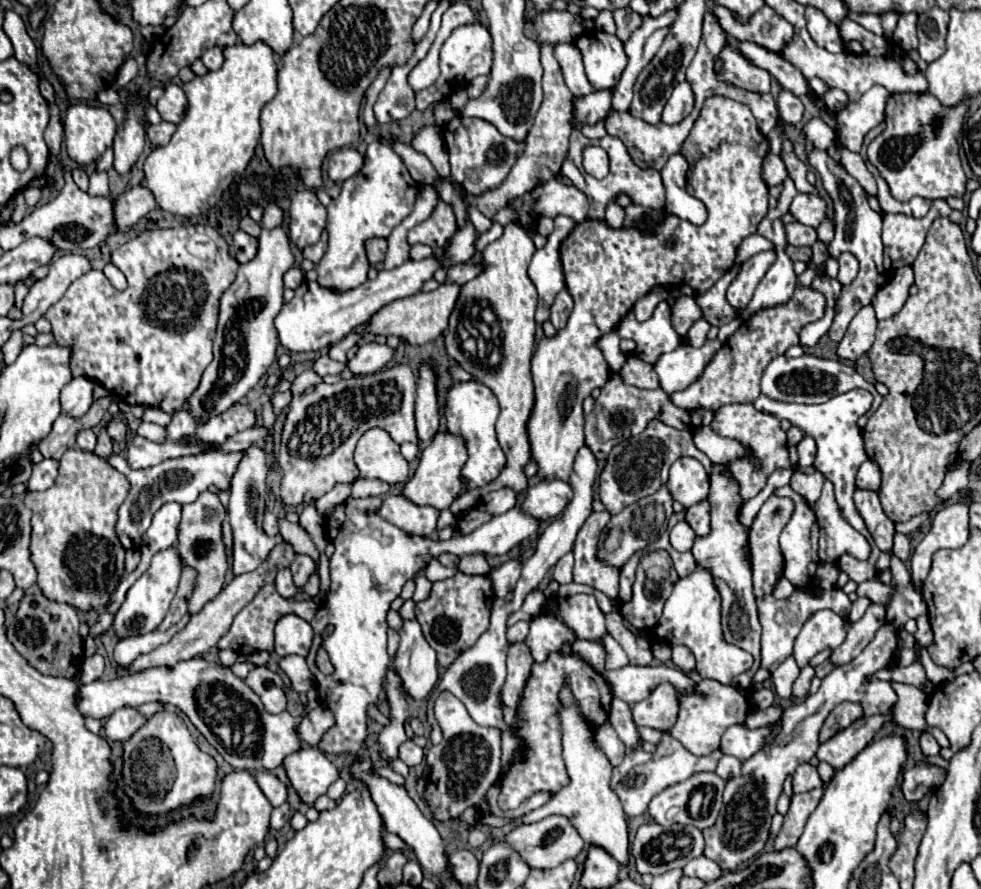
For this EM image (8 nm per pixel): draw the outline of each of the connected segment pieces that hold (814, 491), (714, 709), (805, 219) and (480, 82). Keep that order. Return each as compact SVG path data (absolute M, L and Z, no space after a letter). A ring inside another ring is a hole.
M794 472L790 478L790 486L802 494L808 502L816 502L816 498L820 496L820 490L825 482L825 478L820 472L814 474L802 474L802 472Z
M702 680L696 690L698 690L698 694L680 698L678 720L668 730L668 734L674 736L692 754L704 756L704 754L714 752L720 746L720 738L730 726L744 722L744 718L748 714L748 700L736 688L724 686L716 680Z
M796 194L790 204L790 214L804 226L816 228L826 216L826 204L820 196Z
M476 76L476 80L472 80L472 84L468 84L468 96L470 98L478 98L488 84L488 76Z

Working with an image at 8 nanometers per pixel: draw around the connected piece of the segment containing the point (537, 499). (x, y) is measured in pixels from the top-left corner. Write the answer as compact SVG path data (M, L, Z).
M552 480L552 482L538 482L524 492L520 510L538 518L542 522L556 518L562 514L566 504L572 500L572 488L566 482Z

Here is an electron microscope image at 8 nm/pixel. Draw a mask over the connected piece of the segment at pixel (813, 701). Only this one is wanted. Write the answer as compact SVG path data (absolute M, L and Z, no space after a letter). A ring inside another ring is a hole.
M884 622L874 640L856 656L848 666L834 668L826 678L822 678L822 684L816 694L806 696L804 702L792 704L784 708L780 732L774 736L772 744L766 744L760 752L750 756L742 762L742 774L738 778L732 778L726 782L724 790L724 806L720 810L720 816L712 828L706 828L704 834L704 856L714 860L722 870L732 872L738 866L746 864L750 858L754 858L768 840L768 830L772 816L776 814L776 802L782 794L782 784L786 776L790 776L796 766L802 762L810 762L810 758L818 750L818 732L826 716L838 706L840 702L856 702L864 710L864 718L874 714L888 712L896 702L898 696L892 688L892 682L872 680L872 674L892 666L896 660L896 646L898 642L898 630L894 624Z

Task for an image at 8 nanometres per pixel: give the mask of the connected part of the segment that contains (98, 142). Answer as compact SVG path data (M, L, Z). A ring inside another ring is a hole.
M74 104L64 116L64 142L68 156L78 166L96 162L112 146L116 122L106 108Z

